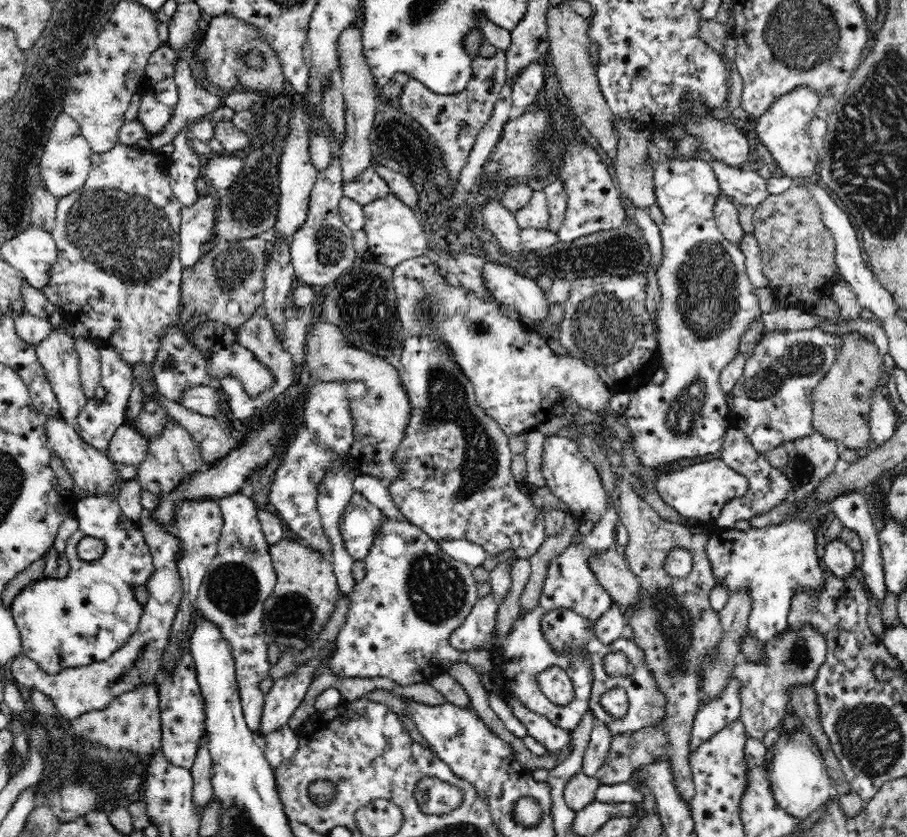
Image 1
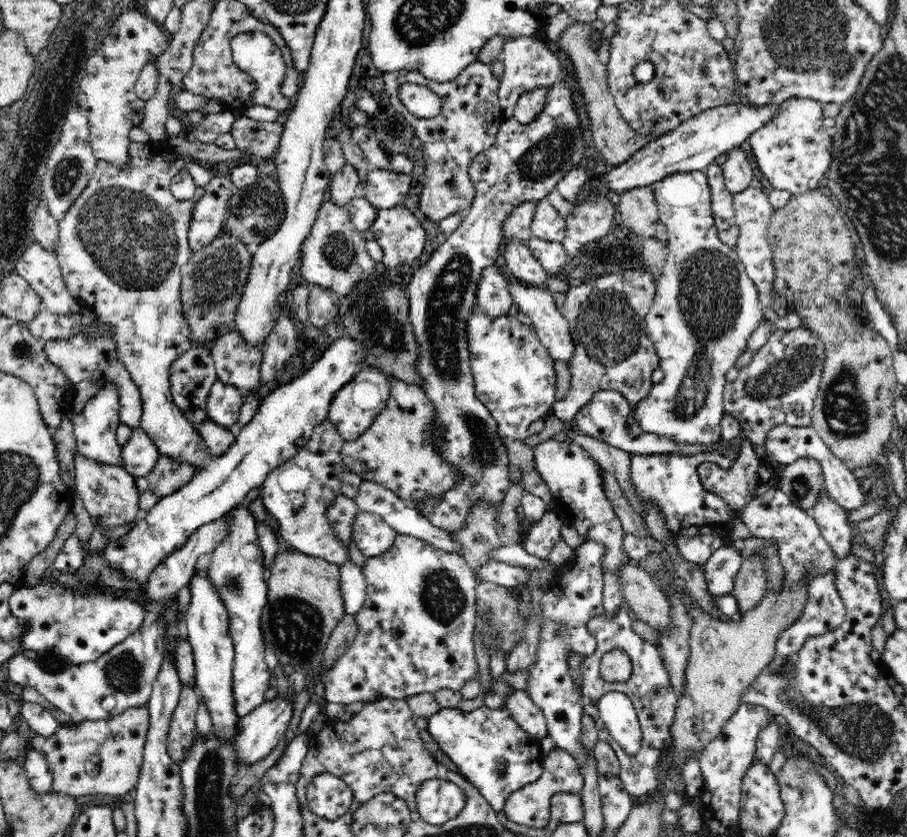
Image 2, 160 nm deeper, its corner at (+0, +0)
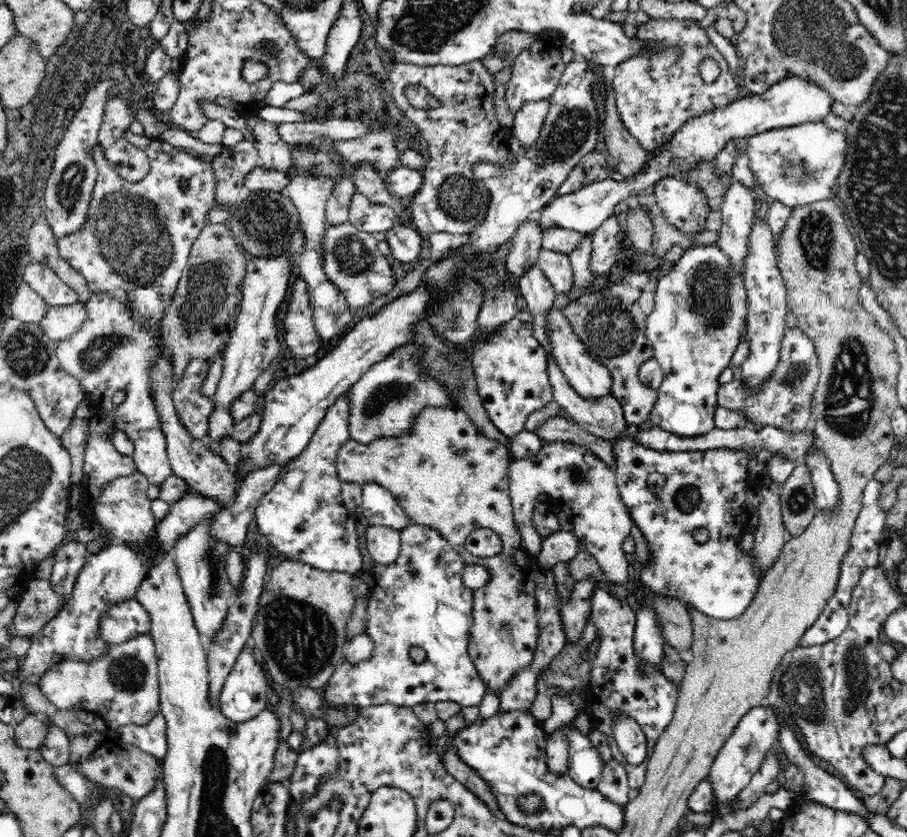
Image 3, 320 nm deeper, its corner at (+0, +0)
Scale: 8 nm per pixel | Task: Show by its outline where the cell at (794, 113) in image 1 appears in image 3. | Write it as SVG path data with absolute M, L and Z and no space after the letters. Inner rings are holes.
M804 122L751 136L746 152L760 188L775 201L792 209L832 196L847 147L844 131L830 129L823 122Z

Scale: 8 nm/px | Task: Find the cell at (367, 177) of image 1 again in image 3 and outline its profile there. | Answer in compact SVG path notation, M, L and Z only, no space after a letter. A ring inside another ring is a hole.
M398 166L382 176L388 193L403 202L409 201L424 182L424 175L420 173L420 169L410 169L408 166Z

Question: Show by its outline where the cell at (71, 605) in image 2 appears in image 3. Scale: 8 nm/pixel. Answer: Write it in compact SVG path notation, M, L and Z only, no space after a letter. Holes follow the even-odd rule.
M135 598L113 603L100 616L97 635L105 645L122 645L129 639L148 634L150 620L148 611Z

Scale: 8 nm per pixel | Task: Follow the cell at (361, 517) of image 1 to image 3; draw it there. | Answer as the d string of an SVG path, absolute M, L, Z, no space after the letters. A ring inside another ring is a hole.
M371 526L366 531L366 548L374 562L396 562L400 556L400 531L387 526Z

